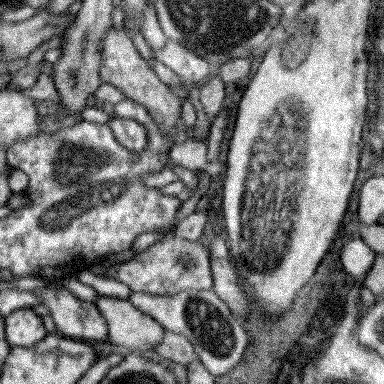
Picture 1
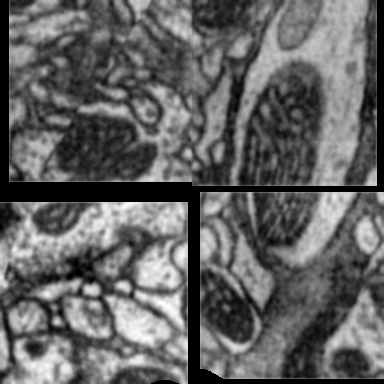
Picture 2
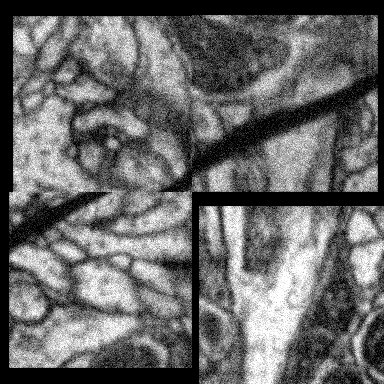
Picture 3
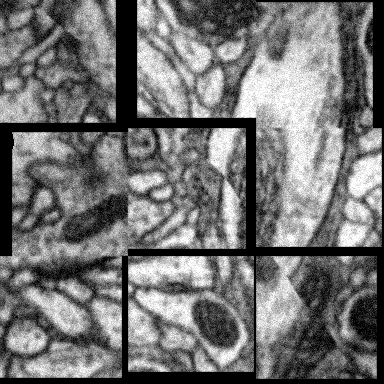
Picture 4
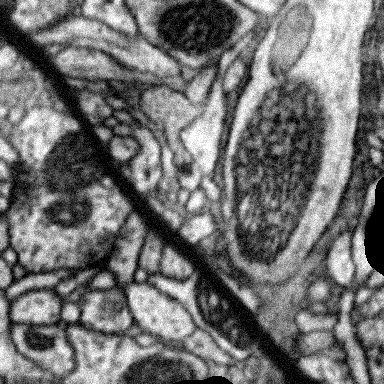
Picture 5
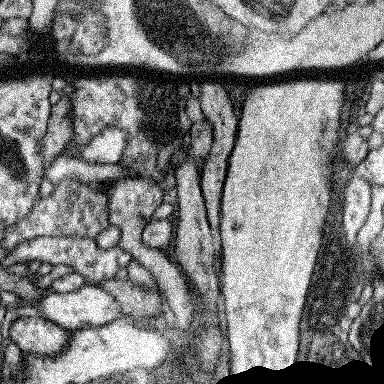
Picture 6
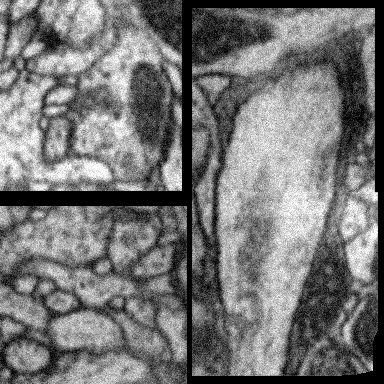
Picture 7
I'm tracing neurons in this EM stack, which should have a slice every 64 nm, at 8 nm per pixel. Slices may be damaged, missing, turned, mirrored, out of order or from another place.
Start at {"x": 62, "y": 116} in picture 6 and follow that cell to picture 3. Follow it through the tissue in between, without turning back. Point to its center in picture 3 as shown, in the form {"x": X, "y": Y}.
{"x": 91, "y": 152}

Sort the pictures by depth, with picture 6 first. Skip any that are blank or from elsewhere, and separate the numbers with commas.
6, 7, 3, 4, 1, 2, 5

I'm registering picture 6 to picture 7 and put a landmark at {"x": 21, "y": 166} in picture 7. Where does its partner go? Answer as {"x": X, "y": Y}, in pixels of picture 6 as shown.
{"x": 30, "y": 141}

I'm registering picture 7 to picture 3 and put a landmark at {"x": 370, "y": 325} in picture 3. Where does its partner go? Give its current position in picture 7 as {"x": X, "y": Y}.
{"x": 362, "y": 311}

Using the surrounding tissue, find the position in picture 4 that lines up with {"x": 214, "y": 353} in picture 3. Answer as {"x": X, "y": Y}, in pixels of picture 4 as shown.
{"x": 221, "y": 351}

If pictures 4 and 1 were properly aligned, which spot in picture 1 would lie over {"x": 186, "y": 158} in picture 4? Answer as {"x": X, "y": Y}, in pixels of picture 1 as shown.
{"x": 188, "y": 155}

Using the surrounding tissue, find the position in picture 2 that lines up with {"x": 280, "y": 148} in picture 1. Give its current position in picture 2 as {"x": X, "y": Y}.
{"x": 280, "y": 127}

